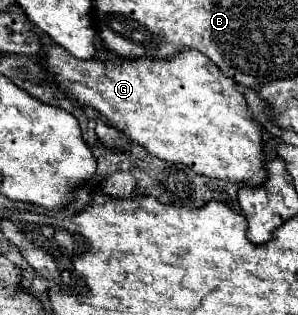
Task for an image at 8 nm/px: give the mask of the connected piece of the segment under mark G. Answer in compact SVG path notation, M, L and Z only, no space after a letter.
M43 39L43 43L47 51L45 67L59 83L59 87L69 97L77 99L81 105L91 105L97 111L101 111L115 129L123 131L135 143L143 145L151 155L165 161L183 163L191 167L195 173L213 179L245 183L249 187L261 187L267 181L263 157L263 125L249 113L247 101L243 93L237 89L237 85L229 77L225 77L219 71L219 67L211 63L211 59L207 59L203 53L183 49L167 61L129 61L115 59L107 53L103 61L99 57L81 61L47 39Z

